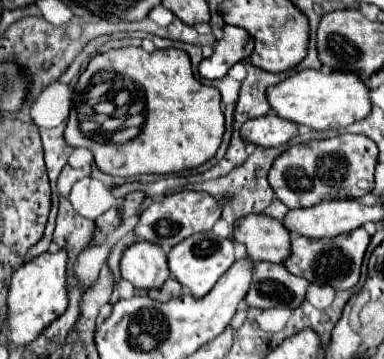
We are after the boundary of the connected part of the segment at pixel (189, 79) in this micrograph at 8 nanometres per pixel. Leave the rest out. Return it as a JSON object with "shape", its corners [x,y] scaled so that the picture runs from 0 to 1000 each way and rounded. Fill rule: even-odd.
{"shape":[[[318,131],[255,148],[234,164],[208,231],[234,231],[255,198],[302,198],[359,231],[380,270],[380,343],[370,370],[323,398],[255,398],[206,357],[201,312],[185,304],[167,365],[167,387],[188,409],[224,409],[240,421],[260,476],[302,493],[349,493],[370,482],[458,482],[505,471],[563,432],[583,376],[583,309],[573,253],[526,237],[505,203],[495,153],[474,136],[406,136],[375,142],[370,131]]]}

